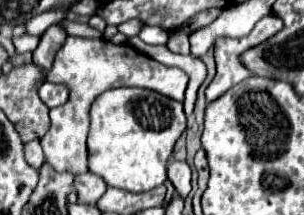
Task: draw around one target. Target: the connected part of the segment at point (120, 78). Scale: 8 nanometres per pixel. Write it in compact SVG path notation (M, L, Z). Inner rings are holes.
M68 36L66 42L62 44L62 48L56 52L52 70L48 72L48 82L62 82L64 86L68 86L70 90L70 98L66 104L52 108L50 110L50 130L40 138L40 144L44 148L44 156L46 156L46 164L50 164L56 172L70 172L70 174L84 174L88 170L88 152L86 152L86 138L88 138L88 110L90 110L90 102L110 90L110 88L118 88L118 86L138 86L138 88L148 88L154 92L160 92L172 100L182 102L184 100L184 90L188 84L188 76L180 70L180 68L170 68L164 66L156 60L152 60L150 56L138 52L134 46L130 44L112 44L104 38L100 40L92 40L92 38L82 38L82 36Z

